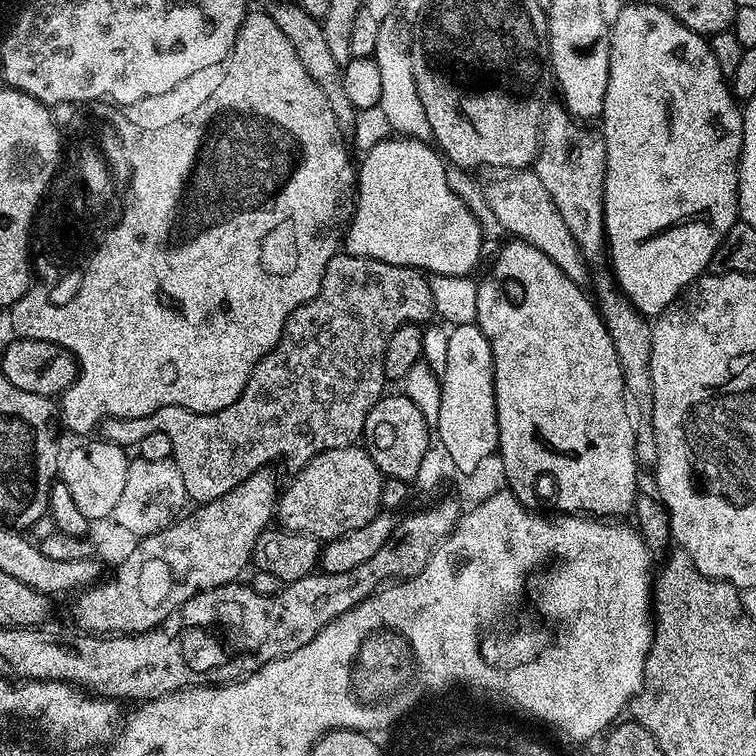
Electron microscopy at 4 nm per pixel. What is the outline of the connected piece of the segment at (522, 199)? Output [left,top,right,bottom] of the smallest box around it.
[483,170,588,285]

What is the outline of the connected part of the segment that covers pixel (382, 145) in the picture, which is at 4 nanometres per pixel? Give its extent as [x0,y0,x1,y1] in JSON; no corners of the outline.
[346,138,486,277]

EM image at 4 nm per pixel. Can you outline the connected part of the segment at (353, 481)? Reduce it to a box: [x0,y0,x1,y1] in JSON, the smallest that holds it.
[278,446,386,542]

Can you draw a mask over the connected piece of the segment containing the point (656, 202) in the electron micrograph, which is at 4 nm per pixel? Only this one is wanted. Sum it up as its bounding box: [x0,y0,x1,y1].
[602,2,744,318]

